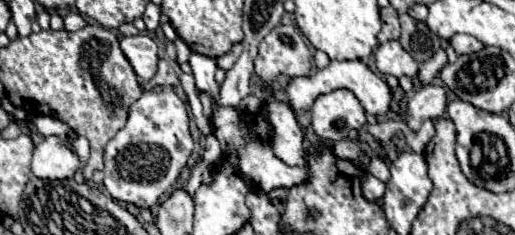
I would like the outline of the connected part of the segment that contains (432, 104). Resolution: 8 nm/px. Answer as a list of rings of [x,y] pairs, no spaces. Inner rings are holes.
[[[425,85],[407,99],[403,119],[409,129],[417,131],[425,119],[439,119],[441,115],[445,115],[445,109],[447,109],[447,97],[443,87]]]

